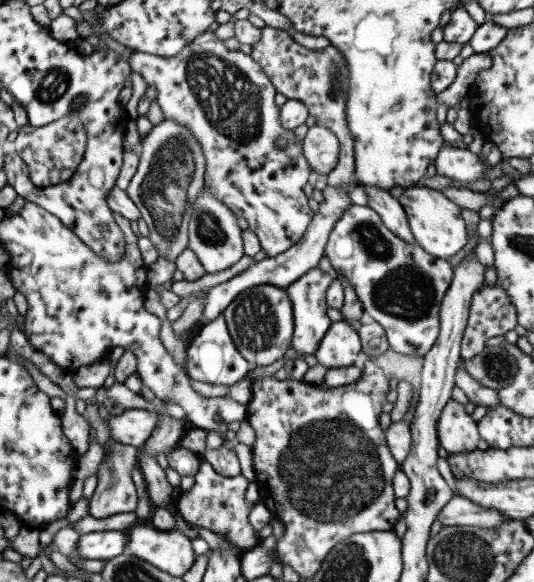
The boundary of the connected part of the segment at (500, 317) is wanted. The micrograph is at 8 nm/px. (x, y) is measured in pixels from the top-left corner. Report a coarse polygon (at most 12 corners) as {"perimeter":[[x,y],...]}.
{"perimeter":[[497,284],[472,295],[462,360],[474,358],[491,336],[517,324],[515,310]]}

